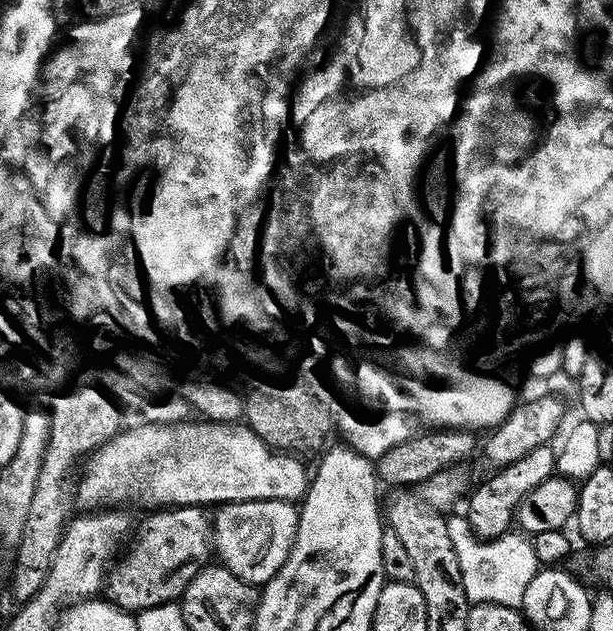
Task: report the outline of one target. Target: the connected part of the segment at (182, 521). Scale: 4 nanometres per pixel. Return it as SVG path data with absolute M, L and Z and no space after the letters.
M176 506L158 508L149 514L152 515L139 526L137 523L136 537L121 551L116 569L104 586L105 597L124 611L147 610L161 602L177 603L188 584L192 584L196 572L203 570L212 558L212 514L209 509Z

